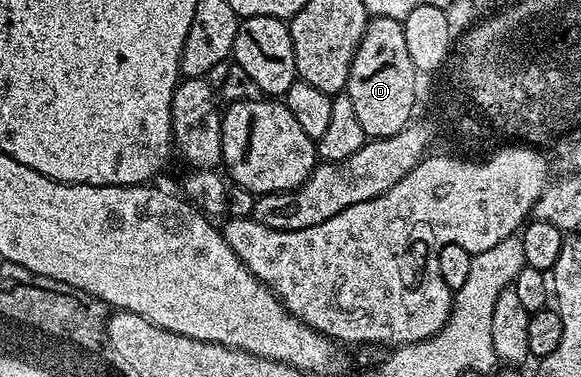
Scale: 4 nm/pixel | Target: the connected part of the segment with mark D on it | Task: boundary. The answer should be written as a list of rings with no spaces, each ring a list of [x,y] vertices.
[[[377,16],[367,21],[367,29],[353,54],[353,62],[349,66],[349,78],[345,95],[353,101],[357,119],[361,121],[361,130],[369,138],[395,136],[413,119],[411,111],[415,108],[415,79],[417,73],[413,66],[413,58],[409,58],[409,49],[405,43],[405,30],[402,23],[393,17]]]

